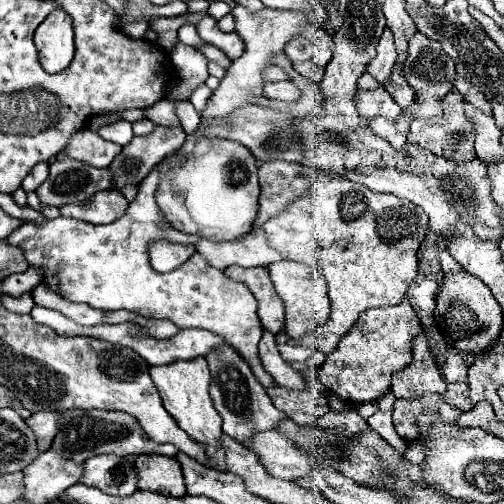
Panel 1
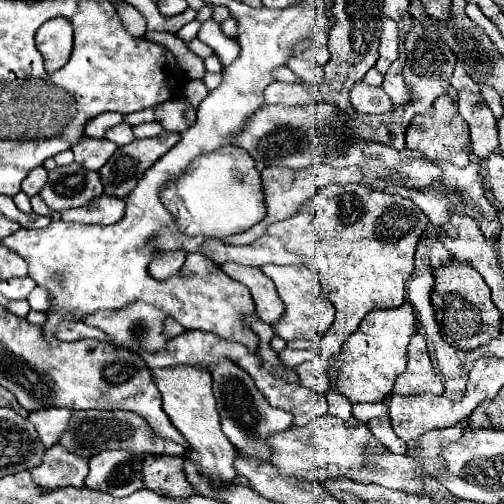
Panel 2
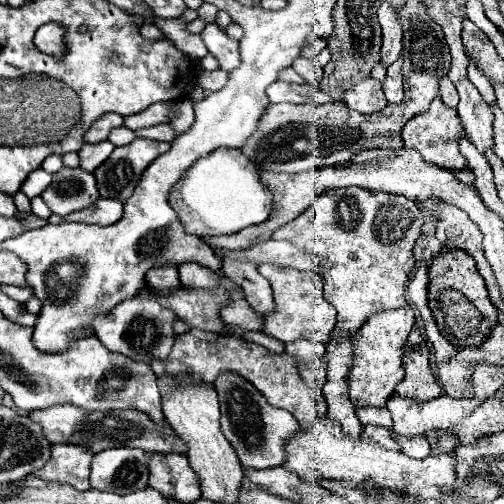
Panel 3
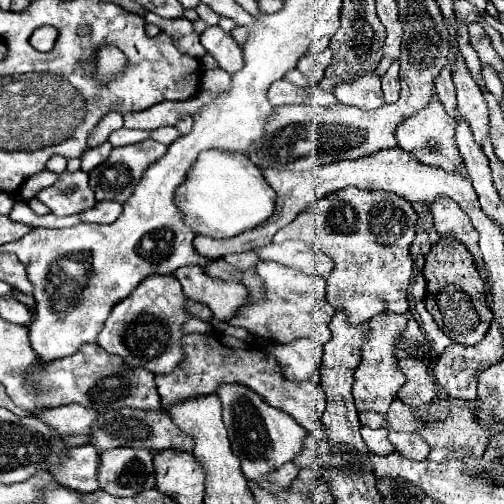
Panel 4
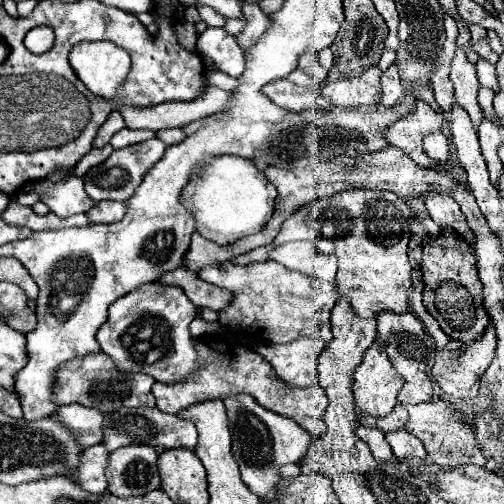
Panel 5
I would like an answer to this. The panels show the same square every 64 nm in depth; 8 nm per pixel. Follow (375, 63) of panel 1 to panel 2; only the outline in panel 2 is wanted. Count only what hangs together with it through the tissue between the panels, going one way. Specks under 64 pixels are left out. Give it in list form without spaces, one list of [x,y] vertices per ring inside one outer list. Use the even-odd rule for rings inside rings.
[[[382,14],[382,38],[380,38],[380,58],[376,62],[376,68],[386,74],[388,66],[398,58],[398,28],[394,20],[388,20],[388,16]]]

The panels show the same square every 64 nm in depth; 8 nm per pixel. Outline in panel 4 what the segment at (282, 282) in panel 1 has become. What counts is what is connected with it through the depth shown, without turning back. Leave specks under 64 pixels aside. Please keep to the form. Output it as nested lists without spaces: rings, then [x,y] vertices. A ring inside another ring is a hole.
[[[258,262],[256,272],[264,282],[264,294],[260,298],[248,296],[248,302],[226,324],[246,328],[252,336],[278,344],[288,344],[298,338],[312,338],[320,344],[330,340],[330,312],[334,306],[326,300],[326,280],[320,276],[304,274],[278,262]]]

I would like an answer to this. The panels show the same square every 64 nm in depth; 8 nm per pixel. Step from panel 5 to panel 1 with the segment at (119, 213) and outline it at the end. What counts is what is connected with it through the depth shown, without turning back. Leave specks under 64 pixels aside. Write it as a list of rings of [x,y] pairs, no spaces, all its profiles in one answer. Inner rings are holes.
[[[104,190],[96,192],[88,200],[80,204],[66,204],[60,208],[62,216],[76,218],[88,224],[110,224],[124,216],[128,208],[128,200],[118,190]]]

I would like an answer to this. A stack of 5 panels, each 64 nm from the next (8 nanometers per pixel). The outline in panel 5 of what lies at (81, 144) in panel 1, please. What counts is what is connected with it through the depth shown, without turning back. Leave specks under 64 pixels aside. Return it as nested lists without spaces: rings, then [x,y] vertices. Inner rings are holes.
[[[108,144],[106,148],[92,148],[90,152],[88,152],[88,156],[84,156],[80,162],[78,162],[78,166],[74,168],[74,176],[84,176],[86,172],[88,172],[88,168],[92,168],[92,166],[98,166],[98,164],[102,164],[110,154],[112,154],[112,146]]]

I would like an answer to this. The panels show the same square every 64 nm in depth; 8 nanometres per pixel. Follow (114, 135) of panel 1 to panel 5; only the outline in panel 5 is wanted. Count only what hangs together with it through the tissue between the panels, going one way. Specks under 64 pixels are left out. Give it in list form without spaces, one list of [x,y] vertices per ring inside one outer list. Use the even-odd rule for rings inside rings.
[[[122,128],[120,132],[116,132],[116,136],[112,136],[110,144],[114,148],[124,148],[124,146],[130,146],[130,144],[136,144],[136,142],[144,142],[148,138],[154,138],[156,134],[150,132],[150,130],[128,130],[128,128]]]

